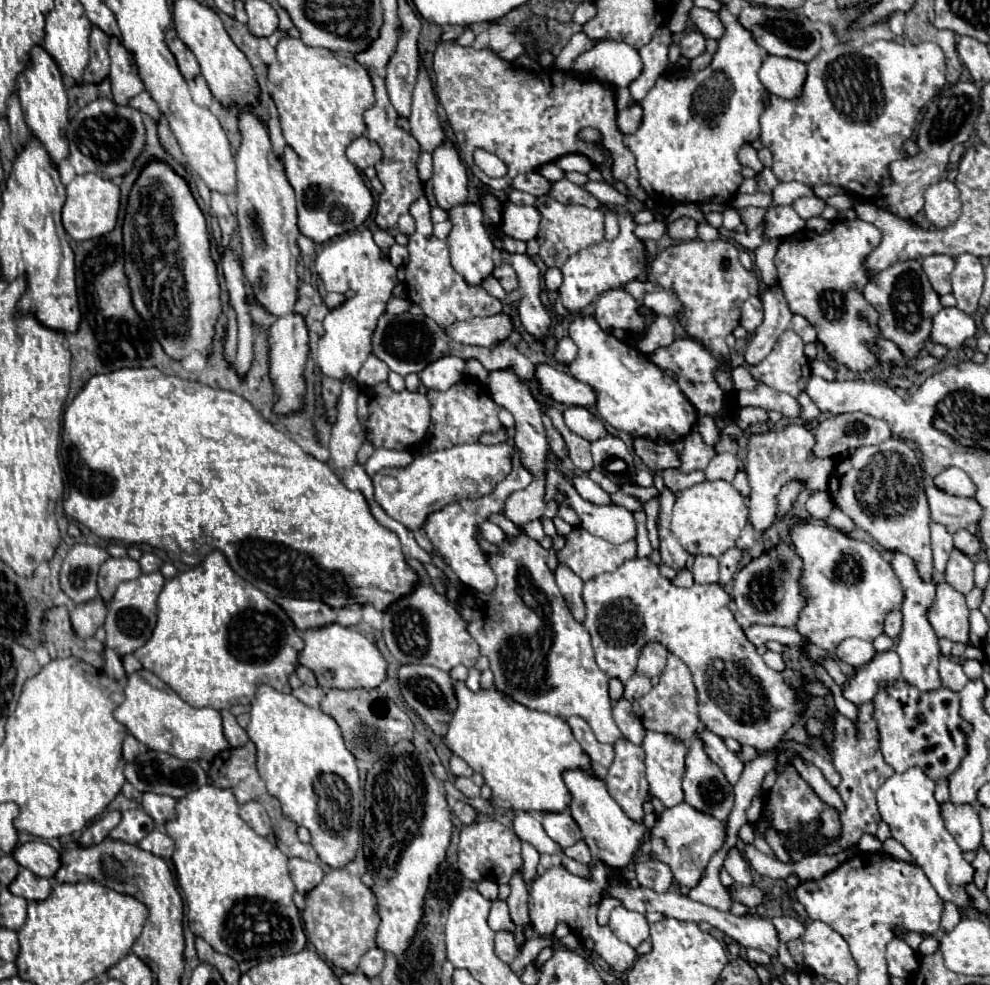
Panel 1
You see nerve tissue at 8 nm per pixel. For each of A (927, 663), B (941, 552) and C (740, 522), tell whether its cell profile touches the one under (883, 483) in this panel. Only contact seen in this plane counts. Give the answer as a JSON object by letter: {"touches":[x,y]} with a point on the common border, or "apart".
{"A":{"touches":[914,563]},"B":{"touches":[930,535]},"C":"apart"}

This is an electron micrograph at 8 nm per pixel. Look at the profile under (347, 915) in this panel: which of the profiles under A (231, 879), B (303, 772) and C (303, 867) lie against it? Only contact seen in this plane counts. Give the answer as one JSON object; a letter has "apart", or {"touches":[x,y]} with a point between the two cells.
{"A":{"touches":[303,929]},"B":{"touches":[336,868]},"C":{"touches":[317,883]}}

